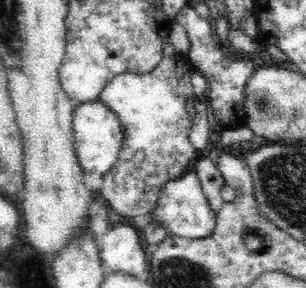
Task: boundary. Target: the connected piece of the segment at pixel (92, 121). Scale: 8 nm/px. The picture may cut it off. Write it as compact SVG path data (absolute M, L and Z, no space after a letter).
M99 99L78 103L73 112L73 130L75 152L83 171L98 175L108 173L118 159L123 140L122 124L120 124L117 115Z

